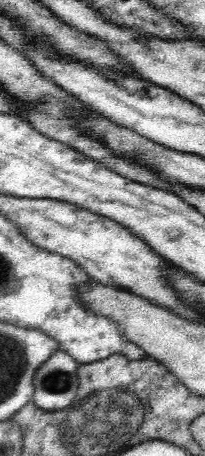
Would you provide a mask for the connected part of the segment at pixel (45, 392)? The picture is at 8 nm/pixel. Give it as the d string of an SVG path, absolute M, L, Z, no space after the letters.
M55 350L35 369L34 404L43 411L55 412L71 406L78 392L80 363L63 350Z

